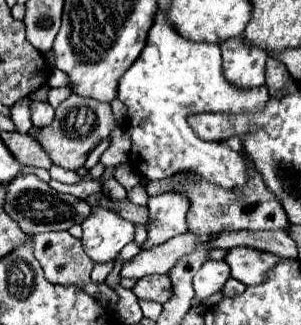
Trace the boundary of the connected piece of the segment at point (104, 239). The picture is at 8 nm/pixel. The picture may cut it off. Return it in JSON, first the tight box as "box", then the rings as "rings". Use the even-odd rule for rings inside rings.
{"box":[82,205,136,263],"rings":[[[96,205],[92,207],[90,217],[82,223],[84,235],[82,245],[86,255],[94,263],[112,261],[124,245],[134,241],[136,227],[134,223],[120,219],[116,213]]]}

